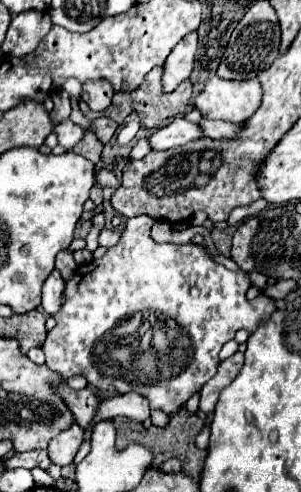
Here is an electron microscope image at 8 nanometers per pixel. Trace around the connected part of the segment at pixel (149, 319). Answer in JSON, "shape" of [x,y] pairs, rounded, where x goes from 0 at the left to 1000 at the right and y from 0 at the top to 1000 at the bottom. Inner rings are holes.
{"shape":[[[449,439],[449,443],[429,443],[422,447],[422,459],[415,459],[415,472],[395,488],[389,500],[375,504],[355,504],[349,520],[336,528],[309,528],[296,537],[276,537],[249,549],[249,557],[223,569],[216,577],[216,593],[209,593],[209,618],[196,626],[196,634],[176,642],[189,650],[183,667],[156,675],[156,691],[143,695],[143,715],[150,715],[150,728],[156,728],[156,744],[183,756],[196,756],[209,768],[229,768],[243,760],[276,760],[289,768],[296,780],[309,780],[316,789],[342,793],[342,797],[395,797],[395,801],[415,801],[415,797],[455,797],[468,805],[482,805],[495,813],[495,825],[502,829],[528,829],[542,833],[548,841],[575,841],[595,833],[595,825],[608,825],[641,797],[661,797],[668,785],[708,768],[708,760],[721,756],[721,740],[728,740],[728,711],[734,703],[767,691],[781,683],[787,671],[814,667],[827,675],[847,675],[867,659],[880,659],[900,638],[920,630],[920,618],[907,606],[880,602],[880,598],[860,598],[847,610],[821,610],[814,606],[814,593],[821,585],[834,581],[827,565],[807,557],[807,553],[767,553],[754,549],[741,537],[714,533],[694,512],[681,508],[681,500],[661,500],[661,496],[522,496],[508,484],[502,484],[502,443],[495,439]]]}

